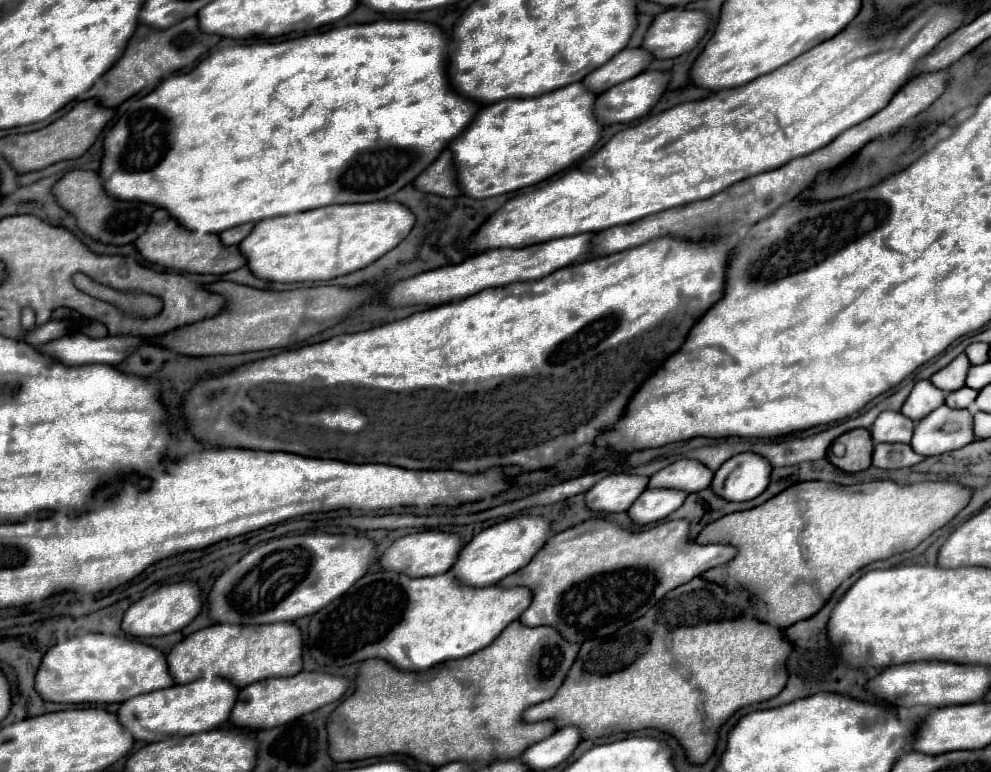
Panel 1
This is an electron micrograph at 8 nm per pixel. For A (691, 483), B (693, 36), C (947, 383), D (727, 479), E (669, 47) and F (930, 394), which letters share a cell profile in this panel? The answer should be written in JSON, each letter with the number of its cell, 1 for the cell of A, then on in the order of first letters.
{"A":1,"B":2,"C":3,"D":4,"E":2,"F":5}

